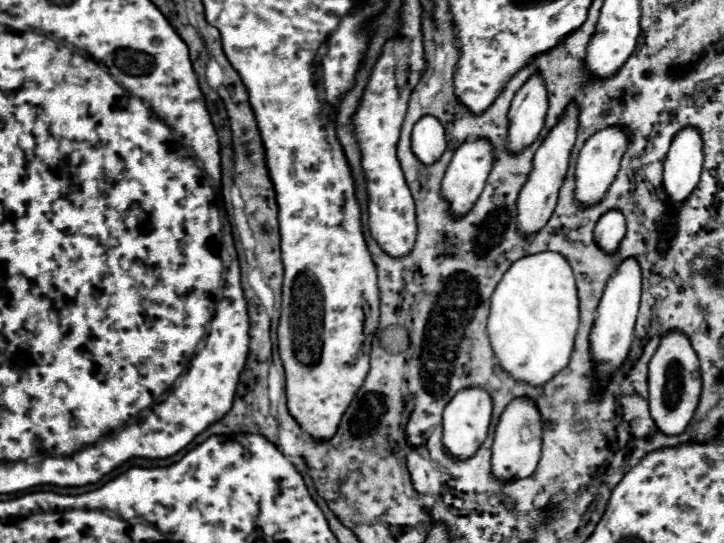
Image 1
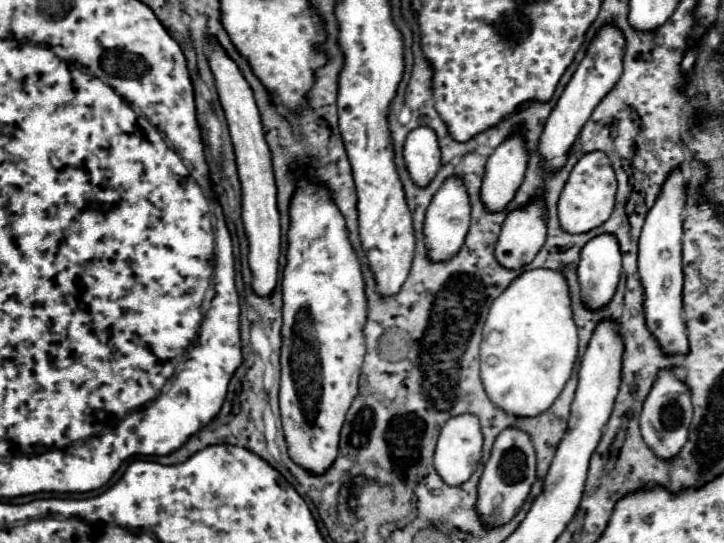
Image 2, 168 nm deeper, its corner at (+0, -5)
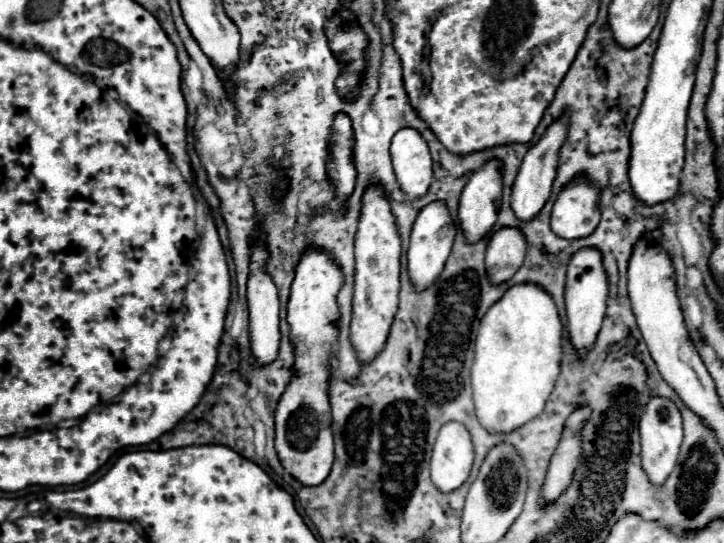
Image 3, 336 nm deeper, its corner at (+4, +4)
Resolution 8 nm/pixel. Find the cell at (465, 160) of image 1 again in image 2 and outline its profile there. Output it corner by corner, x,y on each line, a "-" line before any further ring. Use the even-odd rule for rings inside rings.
450,177
450,179
446,179
446,183
440,187
440,191
434,195
432,203
426,209
424,243
426,243
428,259
432,263
450,261
464,245
468,225
470,225
470,203
468,203
466,187
462,185
462,181
458,177

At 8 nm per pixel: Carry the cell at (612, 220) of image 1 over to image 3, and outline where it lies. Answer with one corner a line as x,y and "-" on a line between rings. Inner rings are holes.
586,246
580,248
570,264
568,264
568,282
566,282
566,312
570,318
570,340
578,354
584,354
588,348
592,348
596,334
600,332
600,324
604,320
606,312
606,300
608,300
608,274
604,268
604,258
598,248

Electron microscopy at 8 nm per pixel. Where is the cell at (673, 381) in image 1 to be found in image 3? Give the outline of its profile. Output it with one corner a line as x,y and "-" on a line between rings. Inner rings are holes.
652,396
648,400
644,414
640,418
640,442
642,442
644,472
648,472
648,478
652,480
652,484
662,484
672,472
678,458
680,444
682,444
682,416
670,398

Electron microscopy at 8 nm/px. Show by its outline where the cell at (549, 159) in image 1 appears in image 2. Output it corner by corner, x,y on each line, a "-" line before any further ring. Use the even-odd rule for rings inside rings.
532,201
528,207
508,213
500,237
496,241
494,257
506,269
520,269
528,265
546,241
544,203

